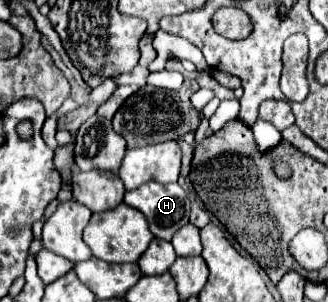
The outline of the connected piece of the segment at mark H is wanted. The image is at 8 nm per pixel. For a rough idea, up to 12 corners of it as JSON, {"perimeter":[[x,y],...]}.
{"perimeter":[[141,184],[125,204],[153,236],[171,240],[189,222],[179,184]]}

